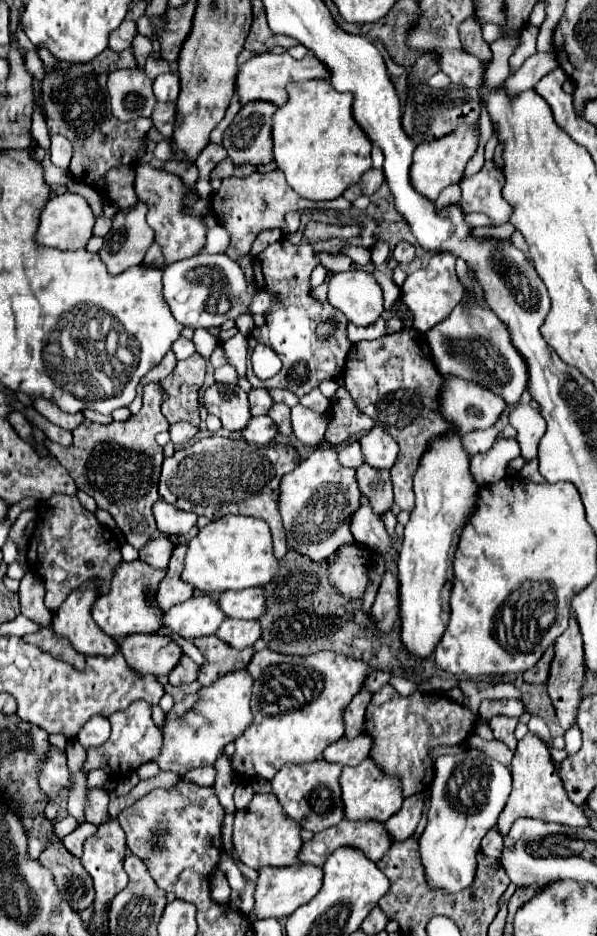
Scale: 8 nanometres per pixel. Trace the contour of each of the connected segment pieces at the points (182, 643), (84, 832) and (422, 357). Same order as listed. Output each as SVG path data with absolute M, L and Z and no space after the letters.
M166 628L160 629L157 631L157 634L169 635L183 649L185 654L191 657L198 665L201 666L204 663L204 656L191 640L183 638L180 635L177 635L177 633L172 633Z
M83 821L73 833L69 833L67 837L63 837L63 845L67 847L69 853L73 853L75 857L81 857L83 853L83 843L89 835L93 835L93 831L97 831L97 825L89 823L89 821Z
M405 327L393 335L385 335L375 341L355 343L345 363L343 381L345 389L353 395L357 407L399 443L397 463L391 469L395 505L411 511L415 505L411 483L427 441L449 431L447 421L437 411L437 395L443 377L437 373L435 363L431 361L425 333L413 327Z

